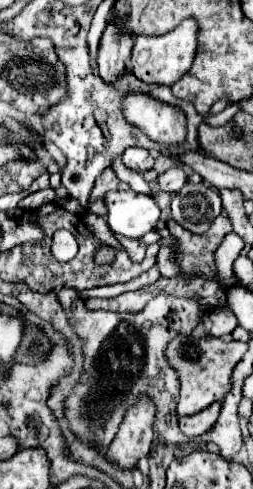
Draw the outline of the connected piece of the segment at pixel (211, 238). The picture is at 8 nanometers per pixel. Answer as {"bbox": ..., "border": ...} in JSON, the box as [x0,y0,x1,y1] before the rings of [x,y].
{"bbox":[168,212,232,280],"border":[[[222,212],[212,222],[212,228],[200,236],[184,230],[174,220],[168,220],[168,228],[170,228],[172,236],[178,240],[178,248],[174,252],[178,256],[180,266],[182,266],[182,274],[218,280],[216,278],[216,266],[214,266],[214,252],[220,246],[224,234],[232,230],[228,214]]]}

